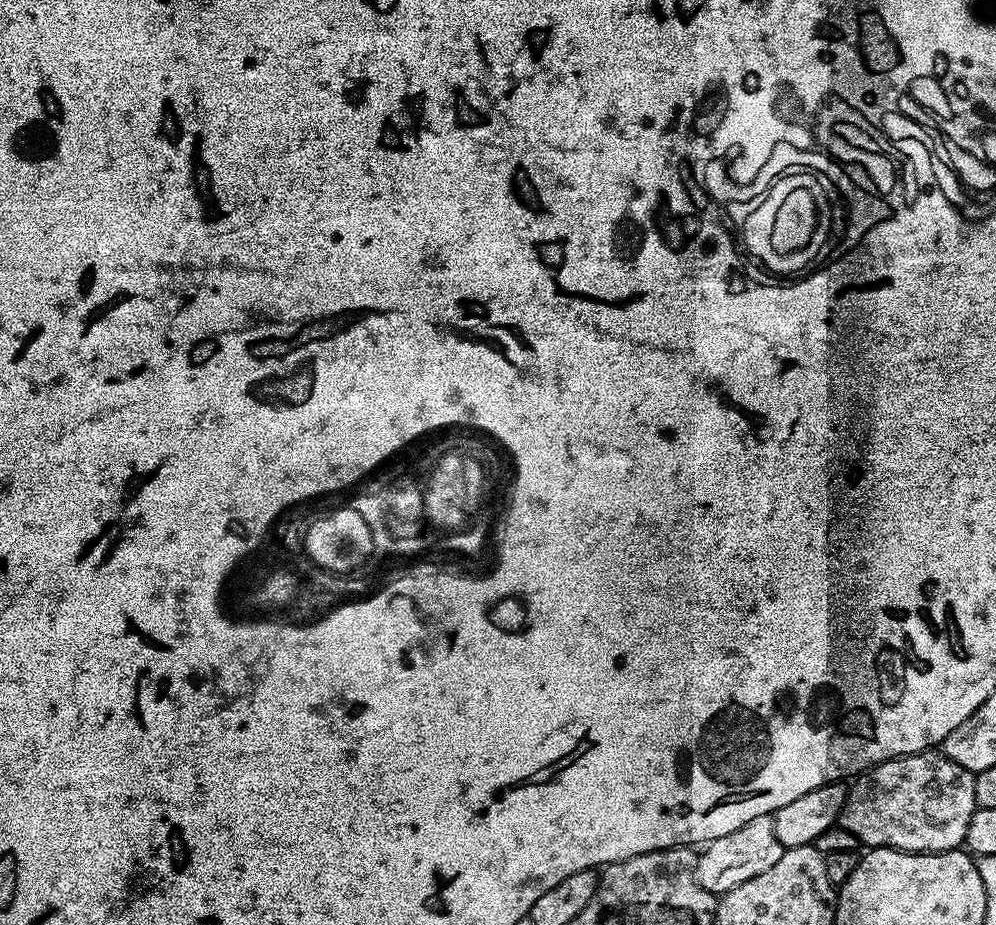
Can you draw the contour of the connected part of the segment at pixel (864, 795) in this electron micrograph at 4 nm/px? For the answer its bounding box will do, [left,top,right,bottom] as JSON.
[842,750,977,854]

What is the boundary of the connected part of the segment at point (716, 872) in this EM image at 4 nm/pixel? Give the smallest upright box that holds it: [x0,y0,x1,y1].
[696,816,785,894]

